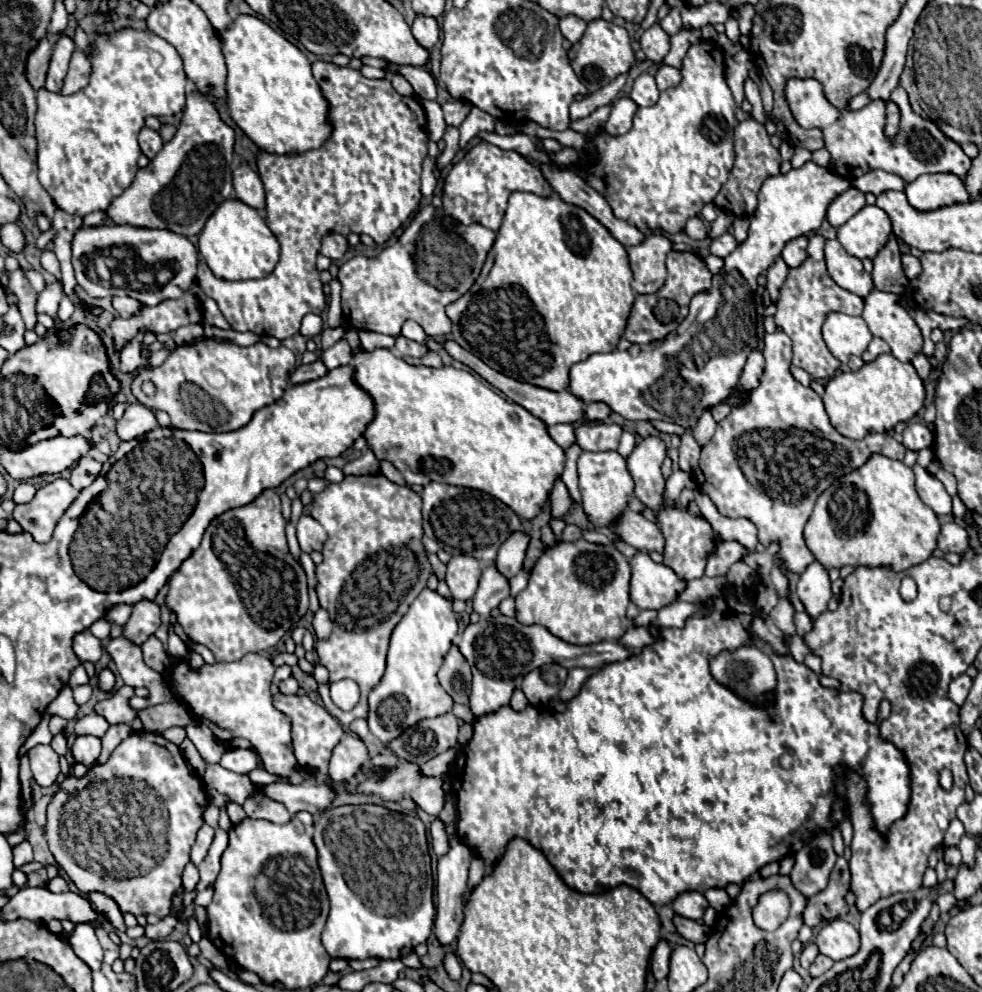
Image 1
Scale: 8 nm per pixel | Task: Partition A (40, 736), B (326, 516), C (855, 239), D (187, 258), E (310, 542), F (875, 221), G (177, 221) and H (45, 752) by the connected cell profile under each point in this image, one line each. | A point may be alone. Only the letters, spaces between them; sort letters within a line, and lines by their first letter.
A
B
C F
D
E
G
H

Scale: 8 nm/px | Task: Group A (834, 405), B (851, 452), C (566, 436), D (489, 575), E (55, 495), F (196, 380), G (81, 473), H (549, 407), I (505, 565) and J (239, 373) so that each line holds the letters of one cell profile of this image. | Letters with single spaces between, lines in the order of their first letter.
A
B
C
D
E
F J
G
H
I

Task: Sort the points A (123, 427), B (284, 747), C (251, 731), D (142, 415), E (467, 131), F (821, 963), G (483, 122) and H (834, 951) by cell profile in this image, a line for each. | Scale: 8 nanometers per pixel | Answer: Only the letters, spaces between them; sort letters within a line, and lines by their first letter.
A D
B C
E G
F
H

